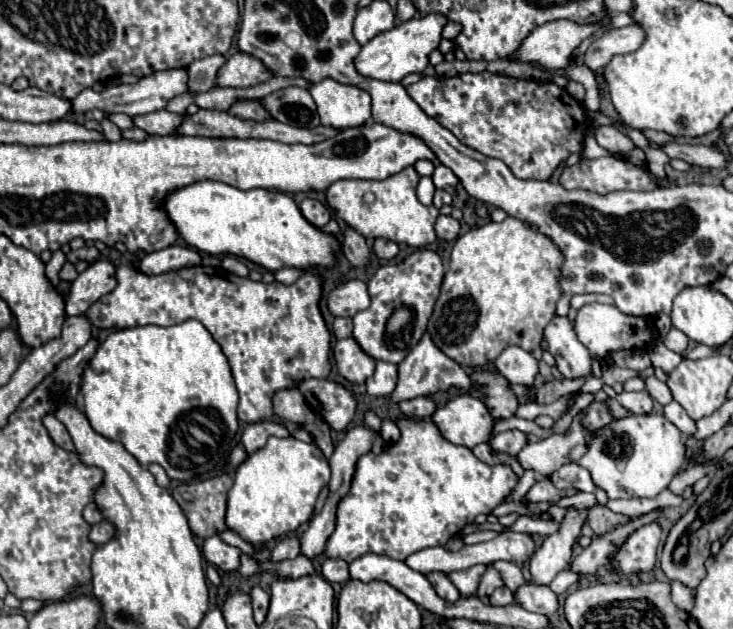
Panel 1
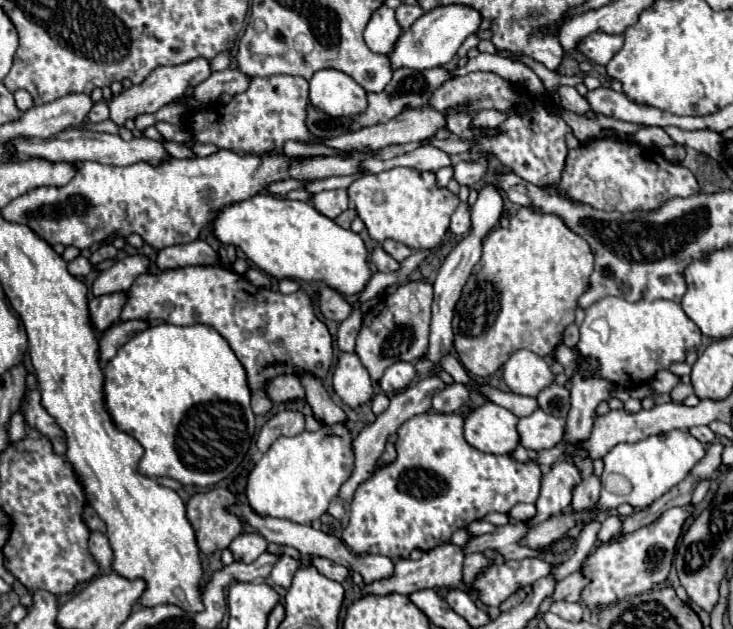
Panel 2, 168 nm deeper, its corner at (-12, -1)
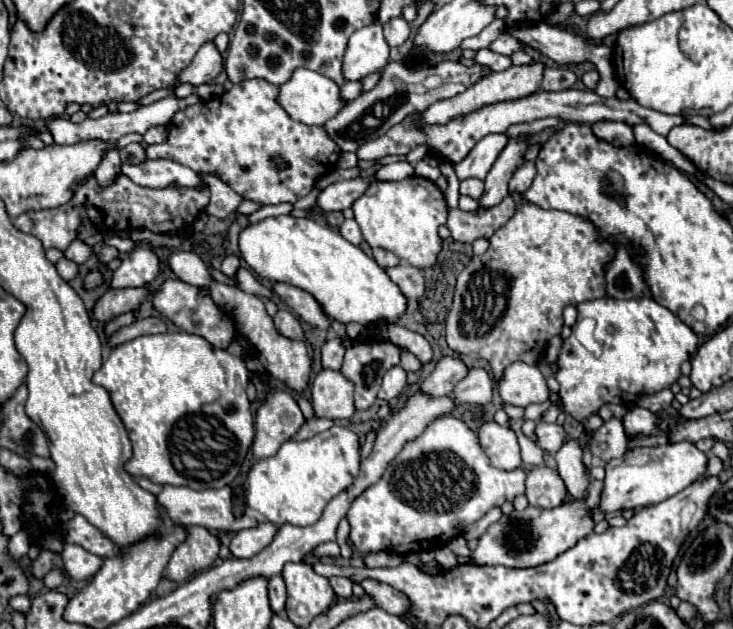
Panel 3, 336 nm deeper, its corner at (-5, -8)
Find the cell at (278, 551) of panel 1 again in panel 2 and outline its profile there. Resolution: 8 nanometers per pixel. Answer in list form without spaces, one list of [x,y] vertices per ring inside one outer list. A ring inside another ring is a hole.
[[[288,555],[280,557],[278,563],[276,563],[276,567],[270,573],[270,581],[274,585],[280,585],[280,587],[286,587],[288,589],[290,583],[292,583],[292,577],[300,569],[300,565],[302,565],[300,559],[294,559],[294,557],[288,557]]]

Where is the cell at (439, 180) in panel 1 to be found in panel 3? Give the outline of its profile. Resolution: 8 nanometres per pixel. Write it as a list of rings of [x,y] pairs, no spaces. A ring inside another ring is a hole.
[[[487,134],[485,138],[481,138],[475,148],[467,154],[467,158],[459,164],[455,164],[455,172],[459,176],[459,180],[465,178],[485,178],[487,172],[491,170],[493,162],[497,160],[497,156],[501,154],[501,150],[507,146],[509,138],[507,134]]]

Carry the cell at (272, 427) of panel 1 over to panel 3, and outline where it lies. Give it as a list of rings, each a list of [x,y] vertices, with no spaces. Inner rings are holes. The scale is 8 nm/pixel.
[[[271,386],[255,414],[255,440],[251,452],[257,460],[273,456],[283,442],[293,438],[305,422],[289,390]]]

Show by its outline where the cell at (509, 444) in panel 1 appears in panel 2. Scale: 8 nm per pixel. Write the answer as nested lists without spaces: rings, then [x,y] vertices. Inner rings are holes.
[[[538,407],[532,415],[522,417],[518,423],[520,445],[532,451],[550,449],[564,437],[564,427],[566,427],[566,419],[544,413]]]

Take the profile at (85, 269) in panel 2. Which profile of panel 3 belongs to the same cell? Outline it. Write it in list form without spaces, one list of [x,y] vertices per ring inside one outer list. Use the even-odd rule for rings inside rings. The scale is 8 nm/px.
[[[61,258],[61,260],[55,264],[55,268],[57,268],[57,272],[59,272],[59,276],[61,276],[63,280],[75,278],[75,276],[77,276],[77,270],[79,270],[79,266],[77,266],[75,262],[67,260],[67,258]]]

